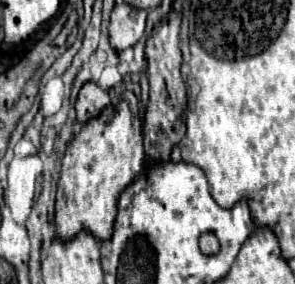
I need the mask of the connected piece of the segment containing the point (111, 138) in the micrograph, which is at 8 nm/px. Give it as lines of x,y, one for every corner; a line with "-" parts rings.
126,91
96,119
90,119
66,149
56,193
56,239
70,241
80,231
88,231
96,239
110,239
118,197
138,177
140,167
144,167
144,149
138,99

